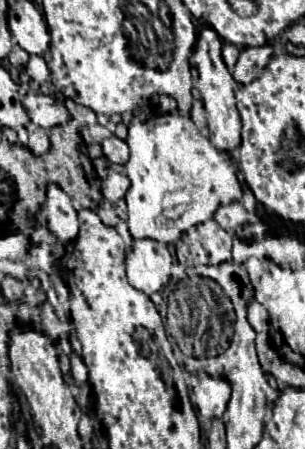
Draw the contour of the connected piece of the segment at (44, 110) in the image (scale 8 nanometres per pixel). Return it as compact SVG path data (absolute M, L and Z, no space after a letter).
M28 92L26 98L22 100L22 104L26 106L26 112L30 116L30 124L34 128L52 130L54 126L68 122L68 112L66 112L66 106L60 98Z

